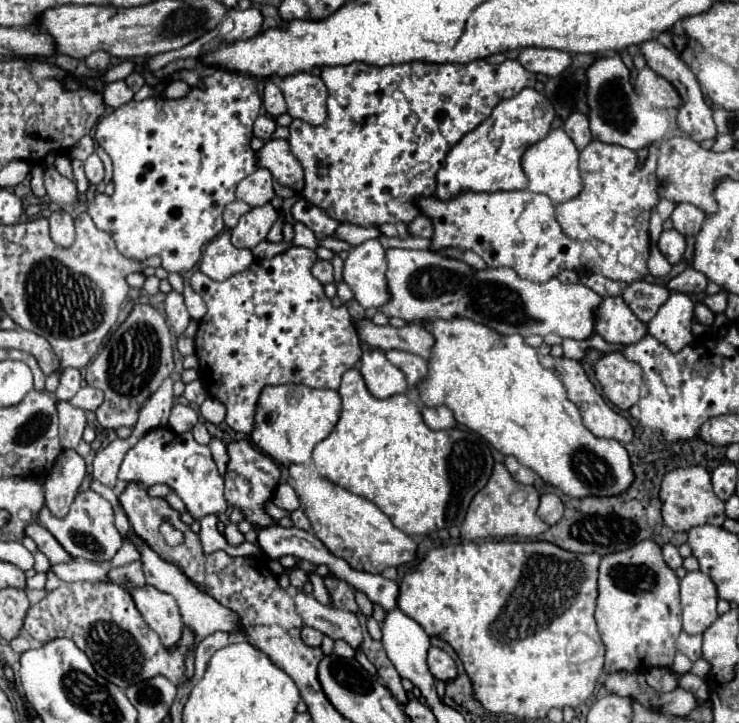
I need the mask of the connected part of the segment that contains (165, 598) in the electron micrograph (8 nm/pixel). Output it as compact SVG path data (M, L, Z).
M126 585L126 589L132 593L144 621L158 633L162 645L166 649L176 649L176 643L182 639L184 623L174 597L154 589L152 585L146 585L142 589Z

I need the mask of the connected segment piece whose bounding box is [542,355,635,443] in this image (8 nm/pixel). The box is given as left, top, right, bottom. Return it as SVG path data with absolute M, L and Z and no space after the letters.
M548 355L548 357L542 359L542 363L544 363L544 367L548 367L550 371L554 371L554 373L560 375L560 379L562 379L566 391L568 391L570 401L580 409L582 419L584 419L584 425L586 425L596 437L610 437L610 439L616 439L616 441L620 441L620 443L628 443L628 441L634 437L635 432L634 429L630 427L630 423L626 423L626 419L624 419L620 413L612 411L612 409L606 405L606 401L602 399L602 395L596 391L596 387L594 387L592 381L588 379L588 375L586 375L586 371L584 371L584 367L582 367L580 361L568 359L568 357L552 357L552 355Z

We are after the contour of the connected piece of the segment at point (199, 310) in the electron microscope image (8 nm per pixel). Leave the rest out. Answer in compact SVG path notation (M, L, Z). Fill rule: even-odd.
M184 281L184 301L186 301L186 307L188 307L188 313L190 313L190 317L194 319L194 321L200 321L202 317L204 317L204 313L206 313L206 303L204 303L204 299L198 295L198 293L194 293L192 291L192 287L190 287L190 281Z

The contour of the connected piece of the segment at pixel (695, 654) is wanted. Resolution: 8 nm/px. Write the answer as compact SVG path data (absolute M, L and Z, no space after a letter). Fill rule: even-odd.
M682 633L676 641L676 649L682 651L690 661L698 661L700 655L700 647L702 647L702 635L688 635Z

